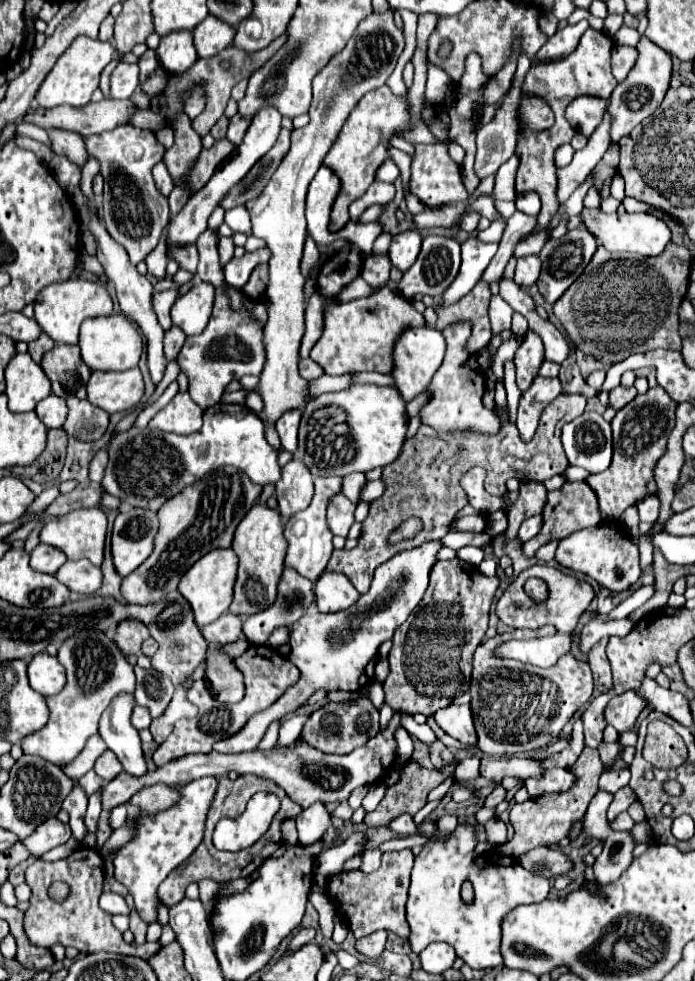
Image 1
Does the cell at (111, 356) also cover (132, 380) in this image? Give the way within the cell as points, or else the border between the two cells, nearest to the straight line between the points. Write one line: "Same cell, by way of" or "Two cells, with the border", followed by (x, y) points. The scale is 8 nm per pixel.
Two cells, with the border (92, 371), (100, 370), (103, 372), (122, 372), (129, 370), (129, 368), (138, 367)

